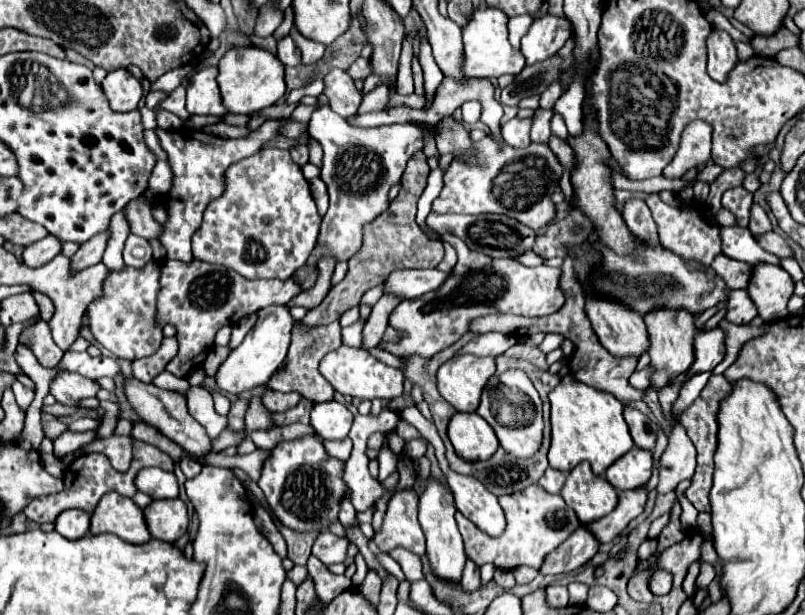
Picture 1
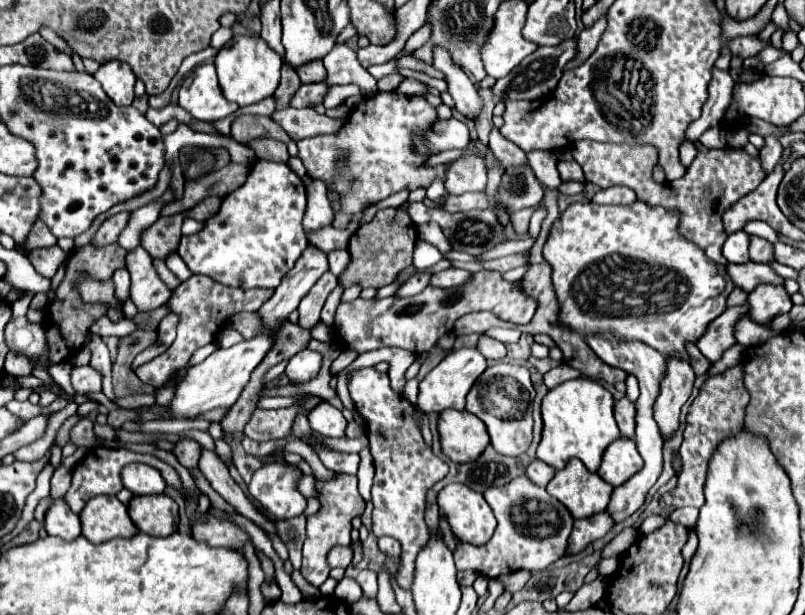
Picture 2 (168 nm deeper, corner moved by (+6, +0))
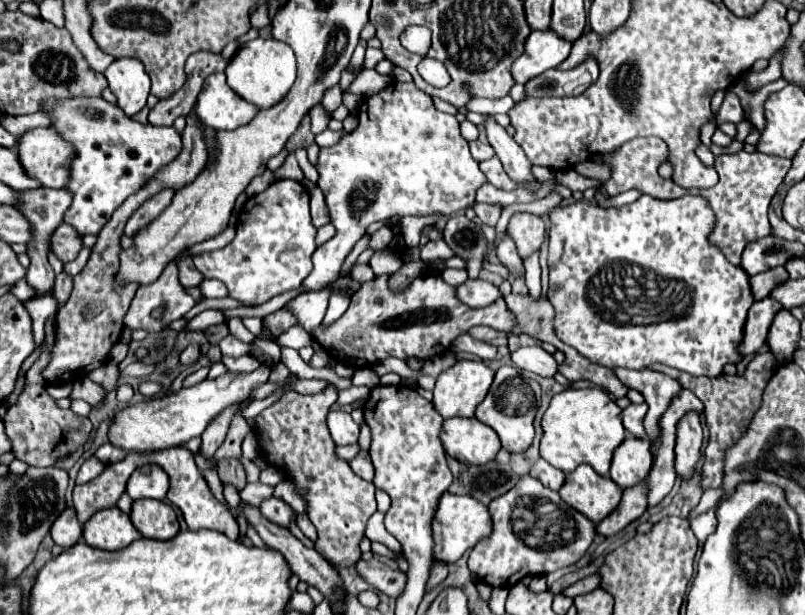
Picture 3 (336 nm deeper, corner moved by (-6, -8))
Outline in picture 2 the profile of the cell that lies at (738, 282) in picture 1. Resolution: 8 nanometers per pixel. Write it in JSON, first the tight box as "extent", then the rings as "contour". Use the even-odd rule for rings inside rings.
{"extent":[727,263,785,291],"contour":[[[743,263],[743,265],[727,265],[727,273],[731,281],[741,287],[743,291],[753,291],[761,283],[771,283],[771,285],[783,285],[785,279],[779,277],[769,265],[761,263]]]}

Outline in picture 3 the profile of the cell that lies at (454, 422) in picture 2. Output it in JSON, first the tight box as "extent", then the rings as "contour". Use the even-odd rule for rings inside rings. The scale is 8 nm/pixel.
{"extent":[441,417,501,465],"contour":[[[477,417],[447,419],[443,423],[441,441],[445,453],[465,465],[485,465],[493,461],[501,449],[497,433],[493,433],[493,429],[489,429],[485,423],[477,421]]]}

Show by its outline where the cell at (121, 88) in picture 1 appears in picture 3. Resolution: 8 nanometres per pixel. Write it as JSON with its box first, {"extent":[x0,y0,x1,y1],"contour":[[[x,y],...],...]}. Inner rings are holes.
{"extent":[105,59,149,117],"contour":[[[115,59],[105,71],[109,89],[117,97],[117,105],[131,117],[139,113],[149,97],[149,75],[137,59]]]}

